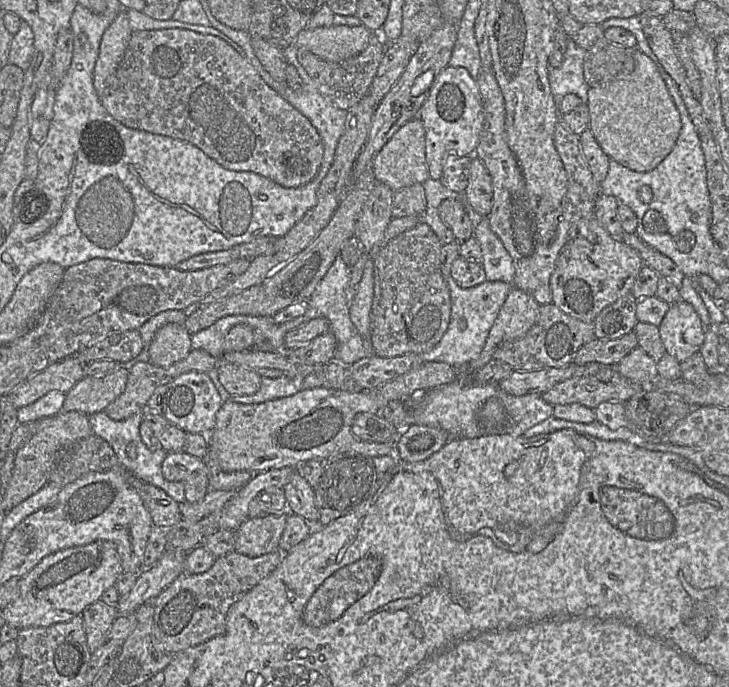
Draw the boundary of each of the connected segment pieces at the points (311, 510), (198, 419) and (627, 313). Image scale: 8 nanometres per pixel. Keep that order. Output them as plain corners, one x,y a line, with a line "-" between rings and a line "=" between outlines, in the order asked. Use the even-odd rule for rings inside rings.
300,468
293,473
283,489
289,513
299,515
304,520
316,521
319,519
315,491
303,477
=
190,371
158,387
149,398
146,410
157,412
186,433
206,434
214,428
222,404
222,398
207,373
=
632,291
604,308
595,318
595,337
601,340
618,339
635,328
637,298

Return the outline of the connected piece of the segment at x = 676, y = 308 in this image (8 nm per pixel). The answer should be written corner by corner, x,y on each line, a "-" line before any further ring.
683,300
671,304
659,333
666,353
680,363
700,351
706,327
694,307

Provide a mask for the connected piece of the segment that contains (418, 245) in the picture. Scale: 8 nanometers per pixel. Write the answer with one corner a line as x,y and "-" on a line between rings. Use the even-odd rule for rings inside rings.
425,223
401,233
374,255
381,299
371,314
373,355
397,357
432,350
446,332
451,314
450,292
441,272
440,239

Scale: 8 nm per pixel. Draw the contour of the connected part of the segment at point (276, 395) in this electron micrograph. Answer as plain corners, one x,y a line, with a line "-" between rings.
286,376
278,378
262,377
260,389
256,393
230,396
228,399
241,404
260,404
266,401
292,396
302,390
303,379

